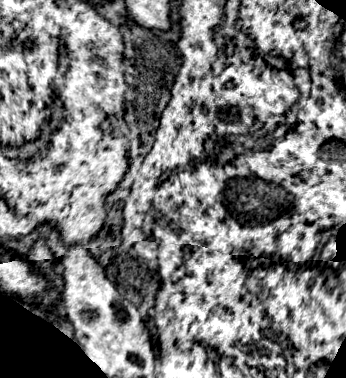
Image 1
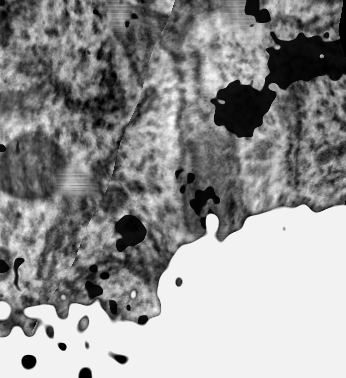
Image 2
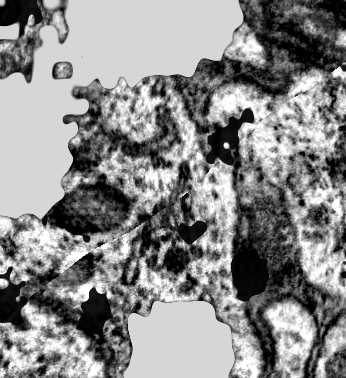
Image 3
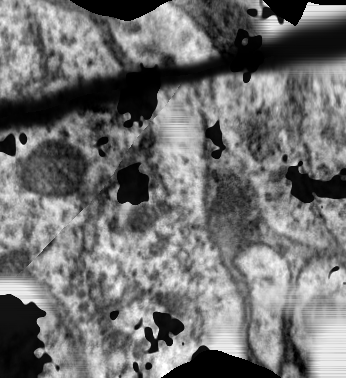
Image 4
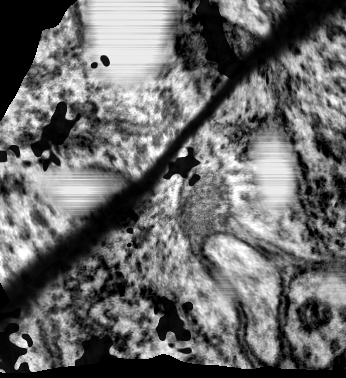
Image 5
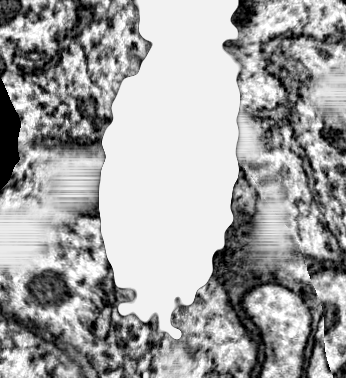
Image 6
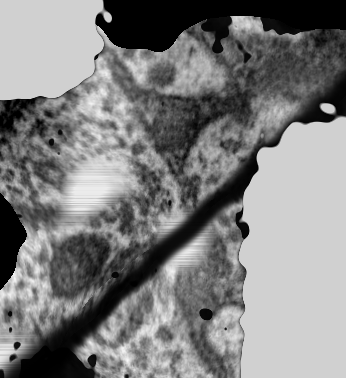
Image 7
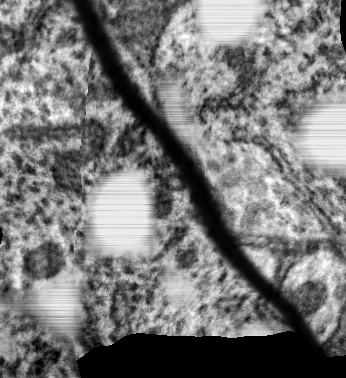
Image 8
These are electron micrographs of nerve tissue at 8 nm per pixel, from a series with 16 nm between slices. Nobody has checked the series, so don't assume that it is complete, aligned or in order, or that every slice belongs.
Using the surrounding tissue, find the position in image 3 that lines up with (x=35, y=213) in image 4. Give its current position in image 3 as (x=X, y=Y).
(x=67, y=246)

